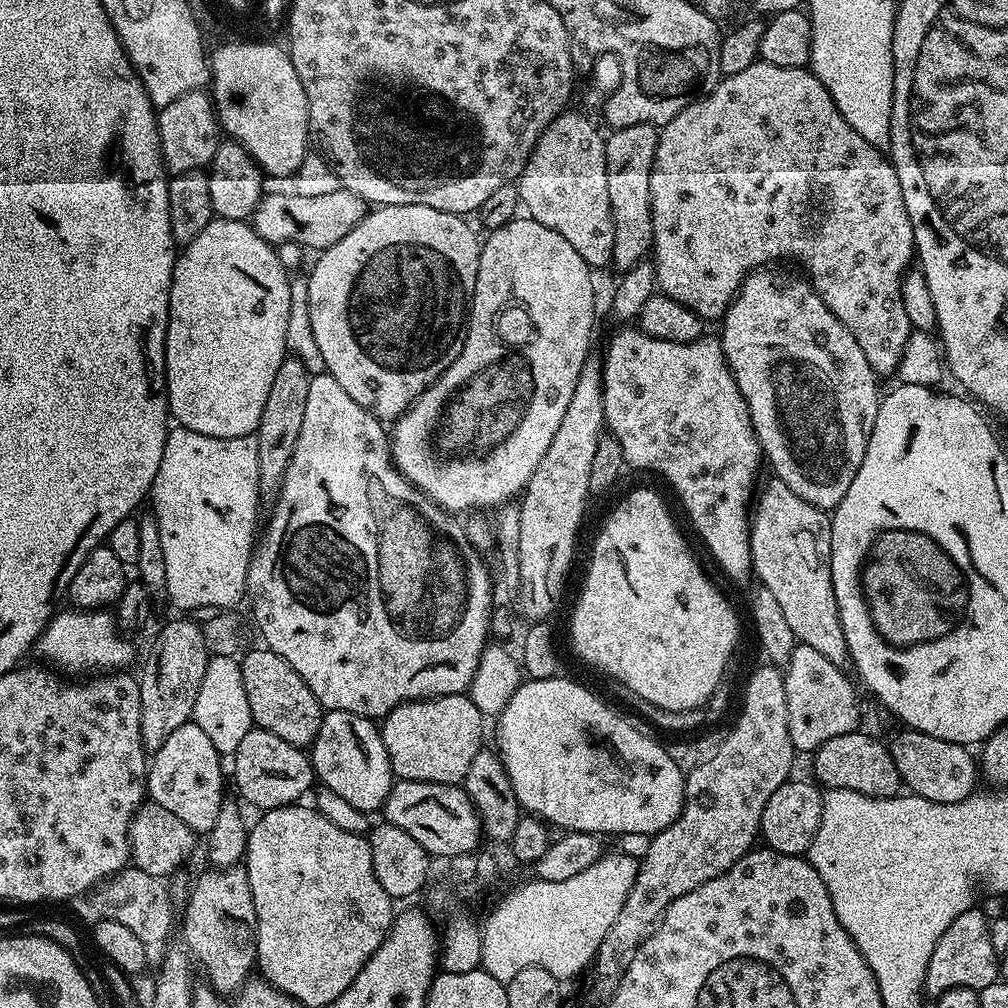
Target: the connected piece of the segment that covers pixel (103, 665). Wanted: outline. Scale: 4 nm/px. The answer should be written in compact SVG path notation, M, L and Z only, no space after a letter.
M60 610L53 615L44 632L36 639L34 652L42 659L49 660L44 662L61 673L72 671L104 674L109 670L127 669L127 664L132 660L132 644L128 640L123 640L128 638L122 635L115 615L108 610L71 611Z

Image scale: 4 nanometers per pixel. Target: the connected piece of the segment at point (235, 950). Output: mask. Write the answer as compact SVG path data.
M237 866L207 871L197 878L184 908L184 944L204 967L207 983L221 994L235 994L256 963L256 915L248 870Z

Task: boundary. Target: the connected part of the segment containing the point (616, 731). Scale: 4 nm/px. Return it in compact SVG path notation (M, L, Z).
M557 674L548 680L525 679L495 721L494 748L504 763L521 809L553 829L569 832L625 832L653 837L666 830L684 808L685 773L674 766L674 758L670 758L663 743L660 745L646 733L639 732L578 681L562 677Z

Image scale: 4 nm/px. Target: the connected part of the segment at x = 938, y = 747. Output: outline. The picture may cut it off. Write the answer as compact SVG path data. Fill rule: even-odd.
M900 730L890 740L890 751L894 766L898 766L898 774L906 785L907 791L914 796L930 798L930 802L953 804L962 802L977 791L978 760L972 756L963 744L946 742L942 738L930 738L930 734L922 734L911 730Z

